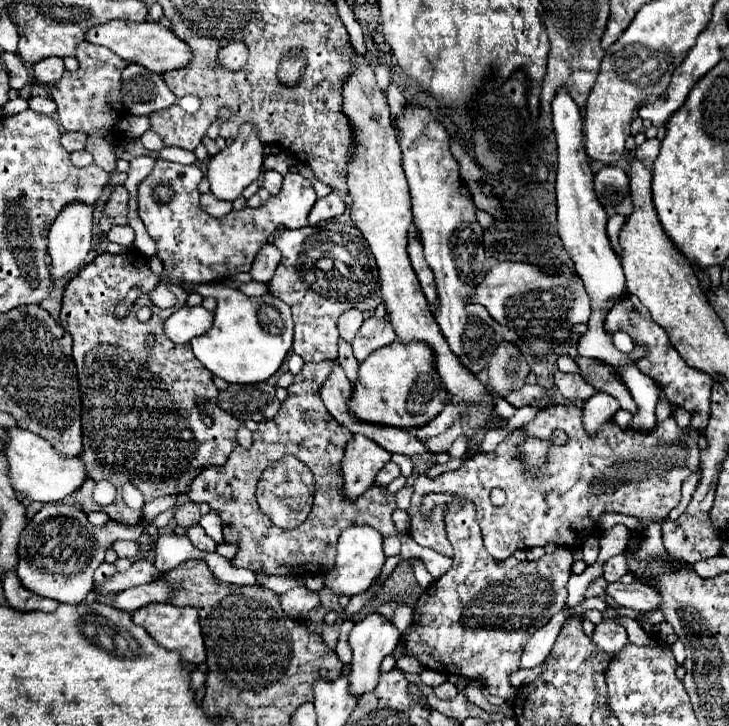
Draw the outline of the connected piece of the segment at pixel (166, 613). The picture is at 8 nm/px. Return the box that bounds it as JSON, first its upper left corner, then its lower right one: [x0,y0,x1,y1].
[133,602,205,664]

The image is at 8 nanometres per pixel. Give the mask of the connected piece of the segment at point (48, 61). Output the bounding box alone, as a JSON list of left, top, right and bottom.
[33,56,65,88]

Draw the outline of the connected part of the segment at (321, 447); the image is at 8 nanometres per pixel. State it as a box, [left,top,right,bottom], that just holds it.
[191,362,397,576]

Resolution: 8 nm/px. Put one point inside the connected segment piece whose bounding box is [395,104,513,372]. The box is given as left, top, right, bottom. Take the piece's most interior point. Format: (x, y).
(443, 211)

